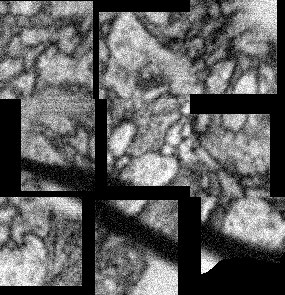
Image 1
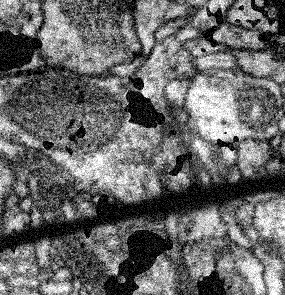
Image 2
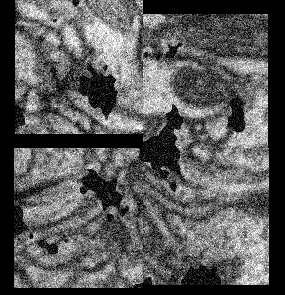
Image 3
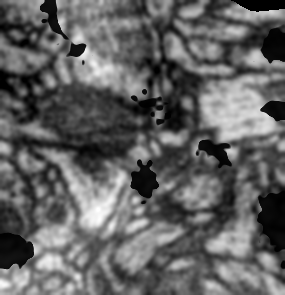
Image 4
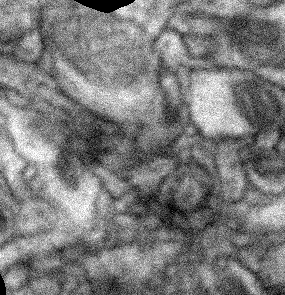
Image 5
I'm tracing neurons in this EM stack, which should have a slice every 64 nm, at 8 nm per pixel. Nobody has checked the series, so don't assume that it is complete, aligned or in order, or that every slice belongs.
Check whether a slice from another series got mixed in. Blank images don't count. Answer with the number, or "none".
1

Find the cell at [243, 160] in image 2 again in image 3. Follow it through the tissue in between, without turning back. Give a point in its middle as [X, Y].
[218, 129]

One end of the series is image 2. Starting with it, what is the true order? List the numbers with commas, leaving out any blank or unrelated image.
2, 4, 5, 3

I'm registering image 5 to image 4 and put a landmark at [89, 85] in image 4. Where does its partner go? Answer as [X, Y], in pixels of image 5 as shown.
[75, 97]

